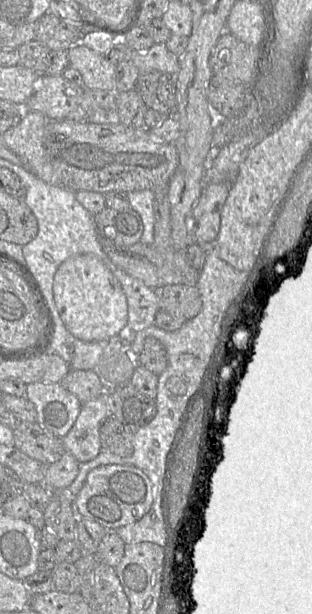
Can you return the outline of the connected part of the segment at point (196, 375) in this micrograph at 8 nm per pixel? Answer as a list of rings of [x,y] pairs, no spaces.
[[[206,253],[205,263],[199,272],[199,278],[196,283],[202,301],[199,313],[193,318],[186,320],[182,327],[176,331],[167,331],[156,325],[151,325],[131,334],[129,337],[129,347],[138,356],[147,337],[156,338],[166,350],[168,365],[158,376],[157,396],[155,398],[156,415],[149,424],[134,433],[133,453],[130,456],[122,457],[102,450],[94,459],[80,463],[80,470],[68,487],[68,494],[71,497],[75,497],[81,490],[88,473],[102,465],[133,465],[141,469],[152,483],[153,504],[148,513],[141,519],[114,530],[125,544],[151,542],[162,547],[166,545],[166,532],[160,506],[166,455],[179,427],[187,401],[199,386],[217,345],[221,321],[231,302],[240,293],[247,280],[248,272],[237,270],[213,253]]]

